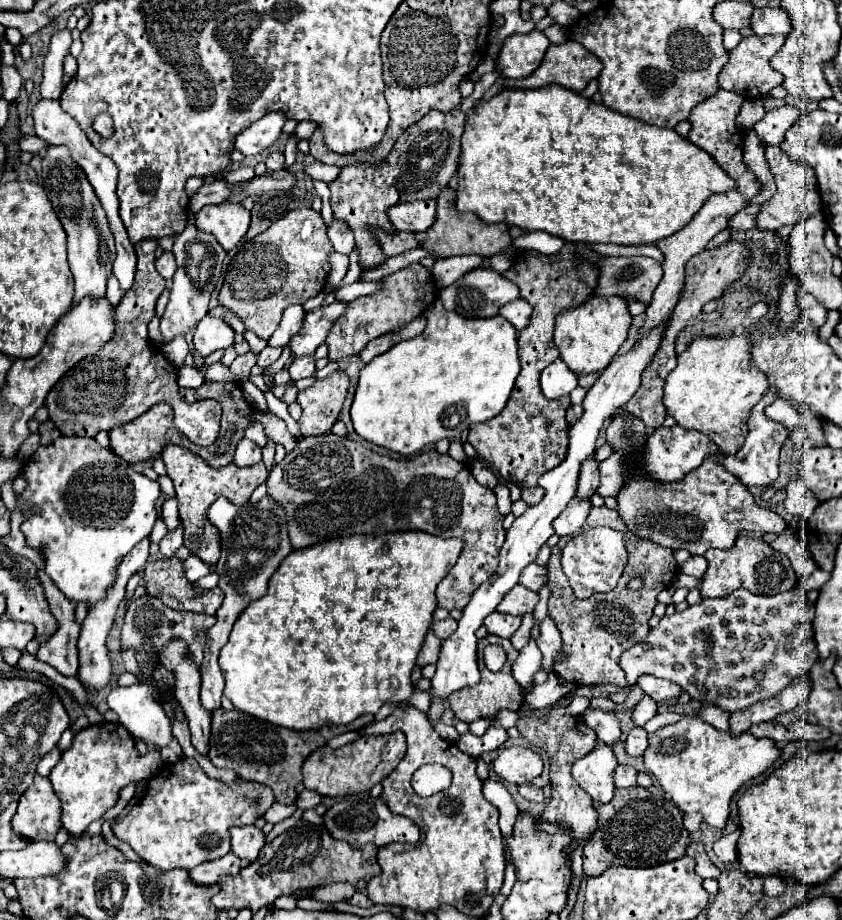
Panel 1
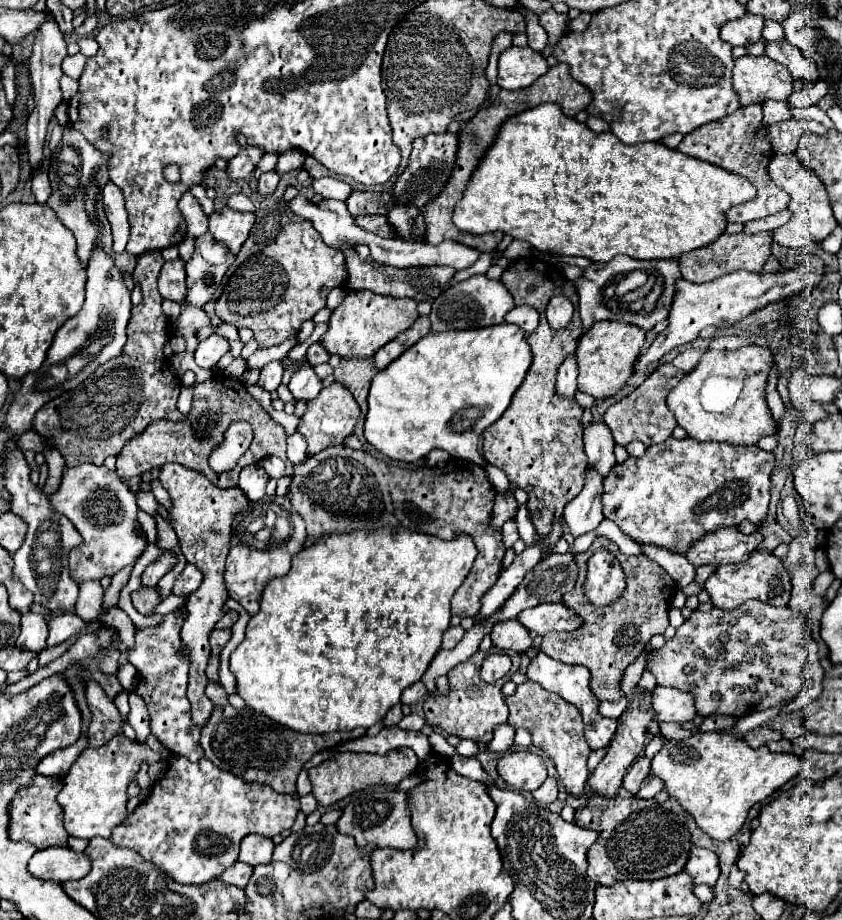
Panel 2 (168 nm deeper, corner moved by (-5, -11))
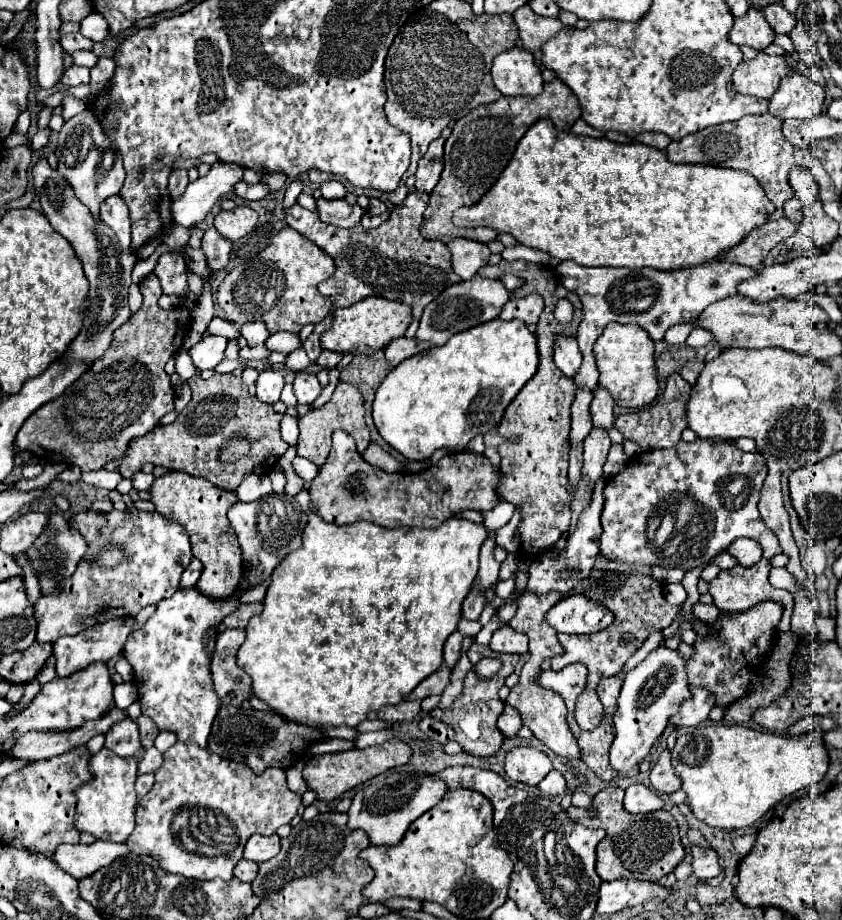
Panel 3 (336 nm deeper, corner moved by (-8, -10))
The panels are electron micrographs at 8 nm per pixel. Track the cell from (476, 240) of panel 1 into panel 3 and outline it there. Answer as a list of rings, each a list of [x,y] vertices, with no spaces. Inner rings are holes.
[[[554,78],[552,82],[544,84],[544,92],[538,96],[502,96],[500,100],[488,106],[478,106],[464,118],[460,118],[444,146],[444,172],[440,184],[430,194],[430,204],[424,212],[422,222],[422,236],[440,240],[444,244],[458,236],[484,244],[496,240],[498,232],[492,228],[456,228],[452,224],[452,212],[460,206],[476,204],[490,190],[490,186],[496,182],[496,178],[508,164],[520,136],[524,136],[530,124],[534,124],[538,118],[550,118],[556,128],[570,130],[580,118],[580,114],[582,108],[576,94],[572,94],[562,80]]]

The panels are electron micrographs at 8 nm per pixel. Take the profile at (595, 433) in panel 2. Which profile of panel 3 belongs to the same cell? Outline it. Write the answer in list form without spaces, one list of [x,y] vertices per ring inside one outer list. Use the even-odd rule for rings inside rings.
[[[598,388],[594,390],[594,400],[590,404],[590,414],[592,414],[592,422],[596,428],[602,428],[602,430],[610,430],[612,424],[614,424],[614,414],[612,414],[612,406],[614,406],[614,400],[608,396],[608,392],[604,392],[604,388]]]

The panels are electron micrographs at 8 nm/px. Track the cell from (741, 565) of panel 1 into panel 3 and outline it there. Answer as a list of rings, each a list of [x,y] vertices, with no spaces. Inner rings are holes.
[[[762,558],[760,562],[756,562],[754,566],[740,566],[736,564],[734,568],[730,570],[722,570],[712,582],[710,582],[710,594],[714,598],[714,606],[718,606],[720,610],[724,612],[744,612],[748,608],[752,608],[754,604],[758,602],[766,602],[766,600],[774,600],[778,604],[783,606],[783,615],[778,624],[778,633],[785,633],[791,629],[791,617],[794,608],[794,598],[788,590],[780,590],[780,588],[774,588],[770,584],[770,570],[772,570],[772,562],[768,558]]]

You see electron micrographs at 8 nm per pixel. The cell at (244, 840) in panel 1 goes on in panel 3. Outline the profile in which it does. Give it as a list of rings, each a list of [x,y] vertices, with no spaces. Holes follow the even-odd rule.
[[[250,836],[244,848],[244,858],[252,862],[266,862],[280,852],[280,838],[278,836]]]

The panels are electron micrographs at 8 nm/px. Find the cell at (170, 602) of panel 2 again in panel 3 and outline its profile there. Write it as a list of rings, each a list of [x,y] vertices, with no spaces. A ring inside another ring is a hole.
[[[114,618],[96,626],[90,626],[86,630],[82,630],[80,634],[74,636],[62,636],[60,640],[54,642],[54,656],[56,656],[56,676],[64,678],[70,676],[76,670],[86,668],[92,662],[108,662],[110,658],[118,656],[128,640],[128,636],[132,633],[132,628],[136,624],[136,618]]]

